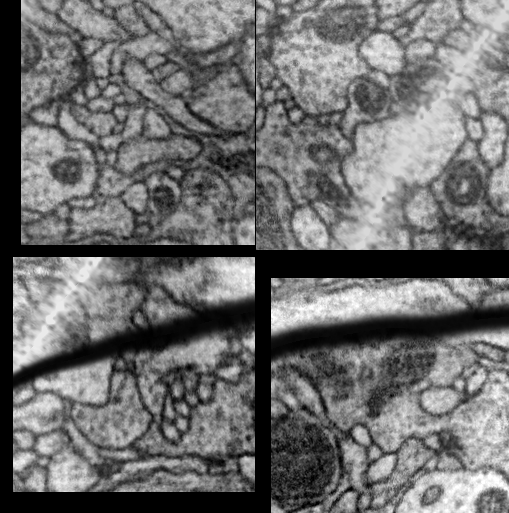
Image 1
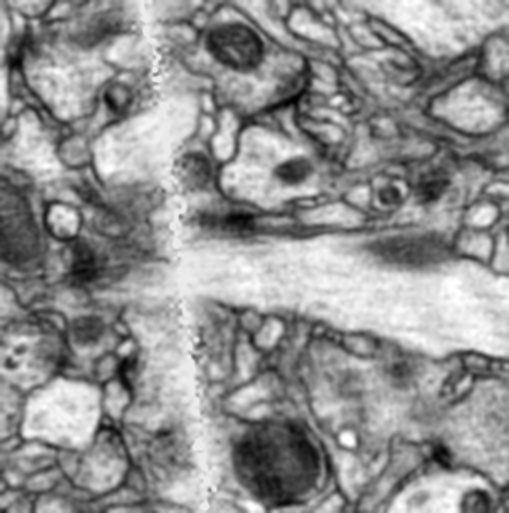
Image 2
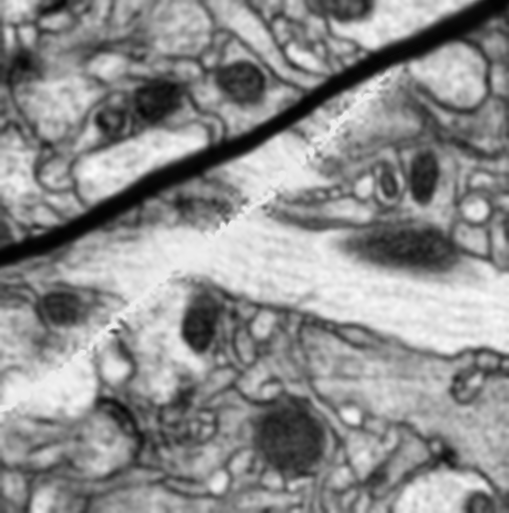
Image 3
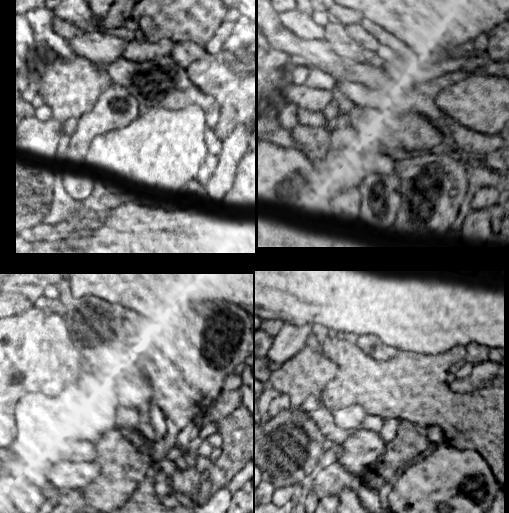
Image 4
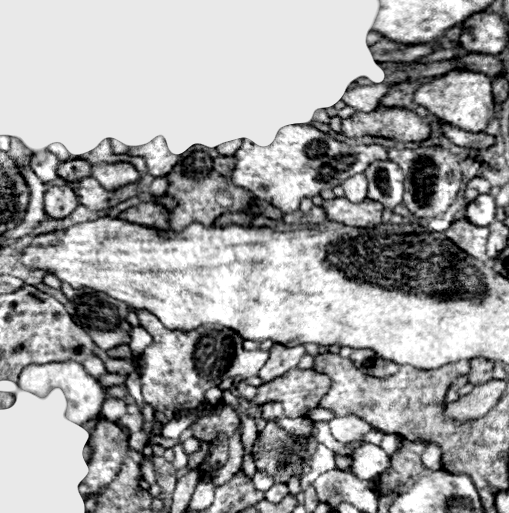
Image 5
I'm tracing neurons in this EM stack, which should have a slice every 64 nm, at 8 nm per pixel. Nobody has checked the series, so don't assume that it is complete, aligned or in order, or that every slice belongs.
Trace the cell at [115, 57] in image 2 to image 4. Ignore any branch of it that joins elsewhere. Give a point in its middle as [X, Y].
[94, 46]

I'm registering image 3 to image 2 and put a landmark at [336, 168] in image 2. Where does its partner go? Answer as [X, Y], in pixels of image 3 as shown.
[341, 154]

